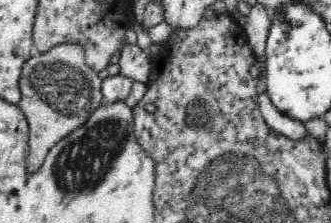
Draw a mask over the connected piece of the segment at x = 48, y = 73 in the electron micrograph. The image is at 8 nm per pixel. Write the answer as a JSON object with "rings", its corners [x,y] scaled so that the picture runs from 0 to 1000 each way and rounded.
{"rings":[[[242,193],[163,202],[139,233],[103,238],[79,274],[54,390],[60,489],[79,516],[91,583],[79,713],[85,767],[112,758],[133,726],[163,646],[260,556],[260,538],[305,471],[308,363],[311,327],[260,291],[257,233]]]}

